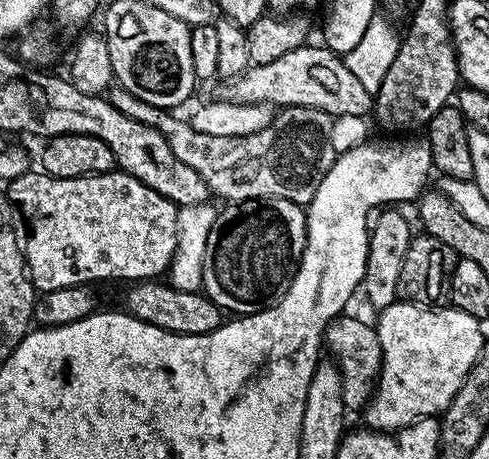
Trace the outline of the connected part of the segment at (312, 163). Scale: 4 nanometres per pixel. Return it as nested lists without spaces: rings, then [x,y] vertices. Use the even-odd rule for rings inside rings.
[[[113,86],[108,89],[106,99],[126,118],[134,118],[134,122],[142,122],[142,126],[150,126],[170,142],[170,148],[190,170],[194,170],[203,178],[209,193],[221,196],[224,202],[241,200],[257,200],[258,198],[286,198],[290,202],[306,206],[314,198],[318,186],[322,186],[322,178],[330,170],[337,158],[334,142],[330,142],[330,130],[333,117],[322,110],[303,107],[281,107],[273,115],[272,121],[256,134],[246,134],[238,138],[218,138],[214,134],[202,134],[192,129],[187,119],[179,120],[175,111],[158,106],[150,106],[150,102],[142,102],[142,98],[134,98],[126,89]]]

